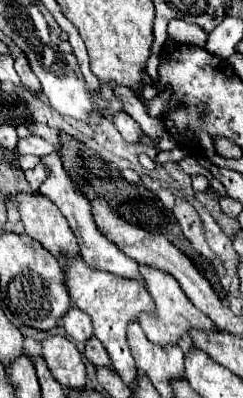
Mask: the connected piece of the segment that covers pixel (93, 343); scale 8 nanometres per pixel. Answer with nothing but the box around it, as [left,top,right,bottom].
[84,336,110,366]

